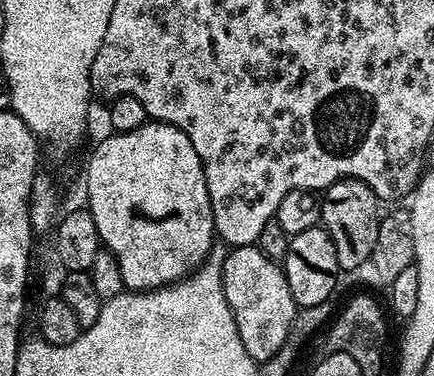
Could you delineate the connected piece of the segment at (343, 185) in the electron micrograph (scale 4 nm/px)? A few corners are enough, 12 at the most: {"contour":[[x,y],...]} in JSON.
{"contour":[[363,181],[321,193],[321,225],[340,270],[354,271],[377,242],[381,202]]}

